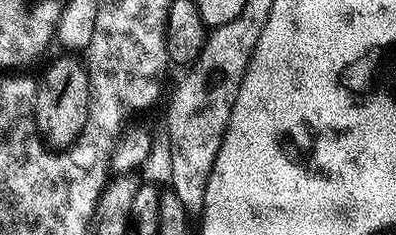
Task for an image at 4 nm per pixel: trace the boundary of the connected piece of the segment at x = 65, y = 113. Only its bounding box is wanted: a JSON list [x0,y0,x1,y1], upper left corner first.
[34,56,90,148]

